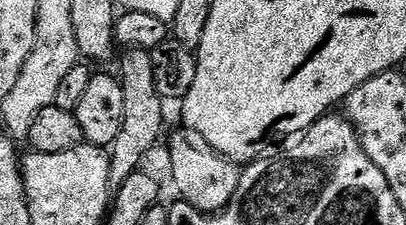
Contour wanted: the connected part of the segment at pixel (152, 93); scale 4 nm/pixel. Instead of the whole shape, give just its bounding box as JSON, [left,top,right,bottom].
[109,49,166,195]

